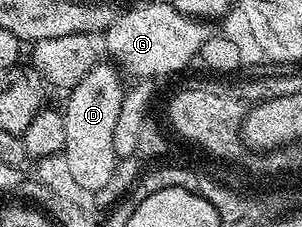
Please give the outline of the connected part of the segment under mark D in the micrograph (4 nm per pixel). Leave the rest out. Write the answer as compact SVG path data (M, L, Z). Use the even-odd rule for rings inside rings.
M95 63L88 74L80 78L75 88L69 89L67 96L70 97L64 107L64 154L68 158L68 167L72 169L76 183L92 193L106 185L118 164L119 158L113 149L112 138L115 137L116 118L119 117L120 106L128 89L126 84L122 85L123 73L113 63L102 63Z

